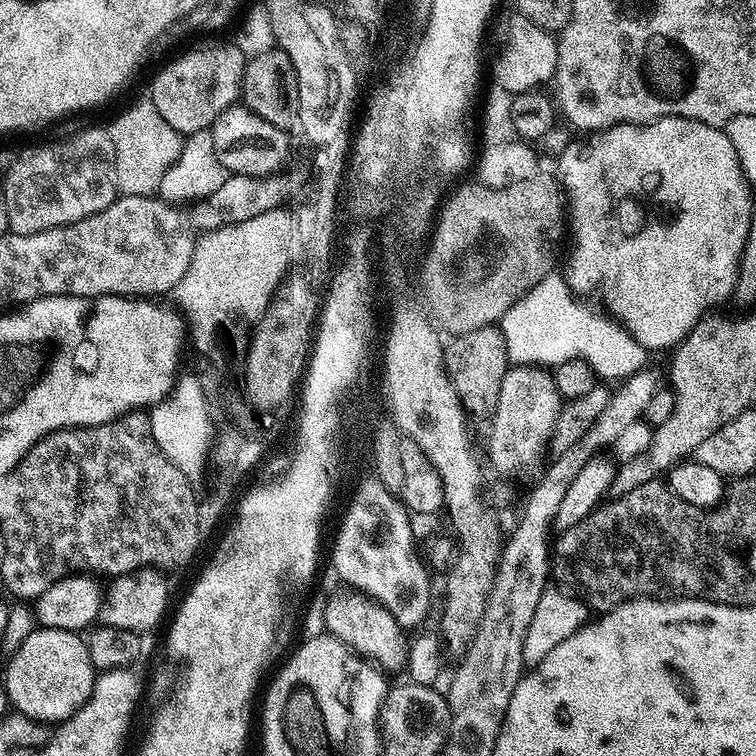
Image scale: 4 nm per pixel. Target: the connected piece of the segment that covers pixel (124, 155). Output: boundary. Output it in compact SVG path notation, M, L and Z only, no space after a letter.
M146 96L118 115L106 131L114 144L117 193L123 196L155 195L164 174L175 163L182 150L181 133L170 127L158 114L152 100Z

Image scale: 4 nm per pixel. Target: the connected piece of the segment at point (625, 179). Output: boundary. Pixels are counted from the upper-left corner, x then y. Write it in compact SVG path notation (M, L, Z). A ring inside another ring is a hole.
M667 116L654 120L651 124L616 124L613 128L605 128L603 132L585 135L584 140L573 139L562 150L555 161L555 175L566 197L566 216L570 221L570 236L576 239L572 248L572 257L568 260L566 279L569 287L576 294L597 292L599 303L607 313L625 328L645 350L652 348L675 349L680 341L685 340L688 332L705 314L713 311L724 299L731 297L736 291L736 275L740 269L740 255L746 242L746 234L750 230L750 214L754 211L750 186L743 178L734 148L730 146L728 133L724 128L712 128L690 118Z

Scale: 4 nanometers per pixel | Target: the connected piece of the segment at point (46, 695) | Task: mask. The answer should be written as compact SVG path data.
M38 626L30 634L30 638L26 638L22 646L18 646L18 650L10 653L7 660L8 665L4 668L2 687L8 695L9 705L22 715L35 720L43 720L50 726L69 720L87 702L98 675L97 669L93 668L90 662L85 637L80 632L70 630L54 630Z

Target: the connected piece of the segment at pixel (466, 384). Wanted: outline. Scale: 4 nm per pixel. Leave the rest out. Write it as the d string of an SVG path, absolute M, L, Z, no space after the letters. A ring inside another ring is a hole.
M496 326L470 330L461 336L452 336L444 344L444 368L465 413L473 421L491 417L498 406L498 390L502 390L502 378L510 371L510 361L505 338Z

